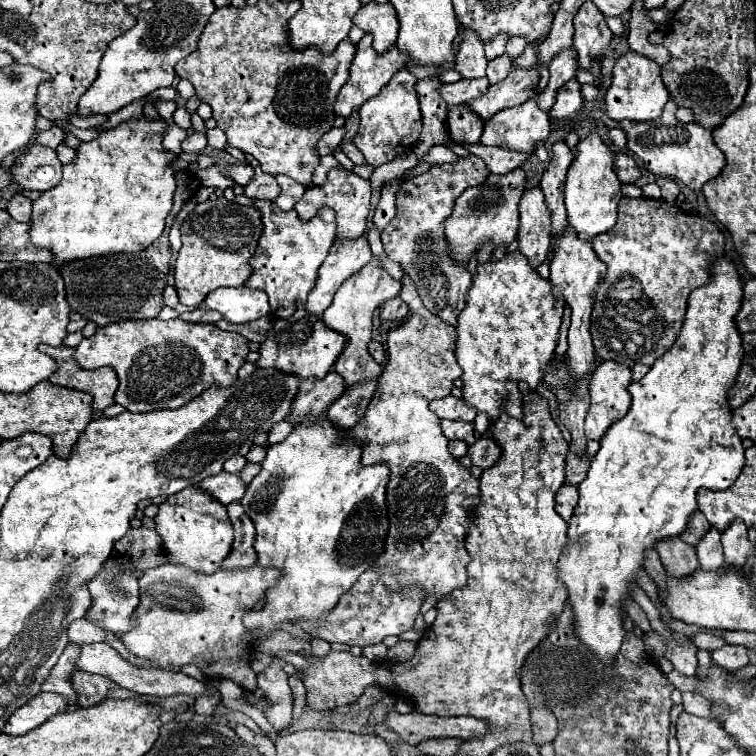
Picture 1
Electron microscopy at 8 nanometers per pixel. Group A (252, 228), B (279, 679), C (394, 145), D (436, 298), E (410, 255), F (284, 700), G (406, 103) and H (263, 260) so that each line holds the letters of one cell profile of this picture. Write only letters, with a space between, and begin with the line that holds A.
A
B F
C G
D E
H

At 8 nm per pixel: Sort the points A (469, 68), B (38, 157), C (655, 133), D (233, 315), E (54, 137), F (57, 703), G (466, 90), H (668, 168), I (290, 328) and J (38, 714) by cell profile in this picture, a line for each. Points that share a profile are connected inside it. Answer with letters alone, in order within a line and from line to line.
A
B
C H
D
E
F J
G
I

